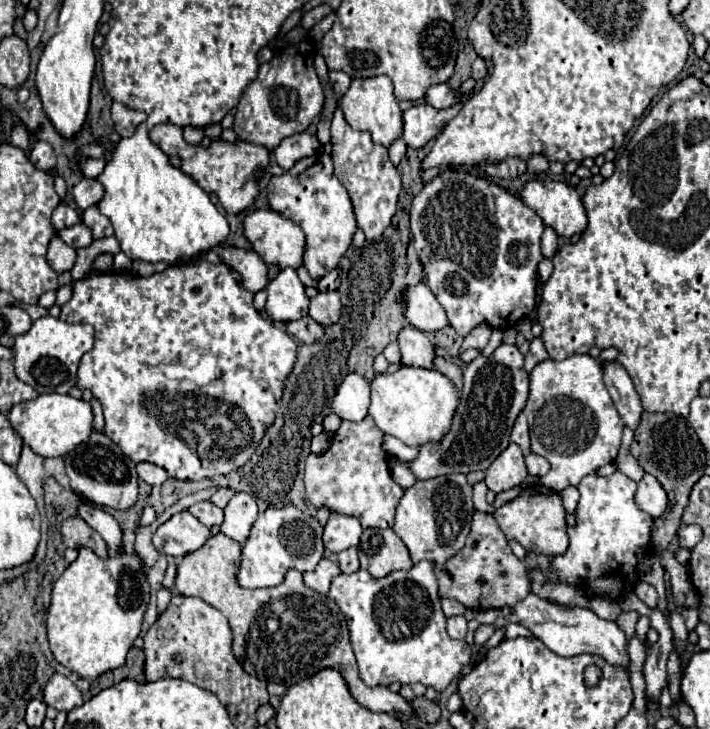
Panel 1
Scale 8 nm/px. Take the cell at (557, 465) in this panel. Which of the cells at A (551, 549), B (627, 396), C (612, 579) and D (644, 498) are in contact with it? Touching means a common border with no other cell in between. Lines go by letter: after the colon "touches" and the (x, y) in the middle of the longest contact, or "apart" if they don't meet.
A: touches (547, 487)
B: touches (611, 396)
C: touches (585, 475)
D: apart

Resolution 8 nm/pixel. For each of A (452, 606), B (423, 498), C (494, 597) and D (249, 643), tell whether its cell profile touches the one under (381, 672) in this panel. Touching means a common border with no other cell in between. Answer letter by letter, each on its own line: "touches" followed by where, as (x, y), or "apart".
A: touches (442, 609)
B: touches (425, 560)
C: touches (437, 581)
D: touches (351, 646)

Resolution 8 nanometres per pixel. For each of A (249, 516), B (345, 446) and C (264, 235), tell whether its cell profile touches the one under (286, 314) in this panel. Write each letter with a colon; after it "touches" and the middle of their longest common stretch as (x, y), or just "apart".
A: apart
B: apart
C: touches (288, 266)

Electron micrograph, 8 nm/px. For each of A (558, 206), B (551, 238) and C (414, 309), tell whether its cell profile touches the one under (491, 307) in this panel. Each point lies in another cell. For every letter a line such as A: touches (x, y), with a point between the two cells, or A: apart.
A: touches (531, 209)
B: touches (540, 243)
C: touches (437, 301)

